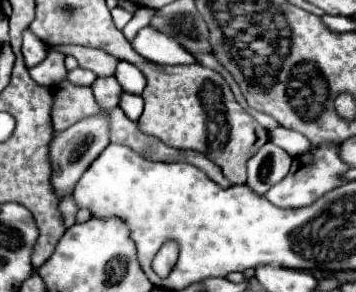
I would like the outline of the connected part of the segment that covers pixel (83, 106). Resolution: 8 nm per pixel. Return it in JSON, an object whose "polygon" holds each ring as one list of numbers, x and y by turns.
{"polygon":[[64,80,56,88,54,110,52,110,52,122,56,132,62,132,72,124,76,124,78,120,92,116,96,112,100,112,100,108,96,108,91,87,74,86,68,80]]}

